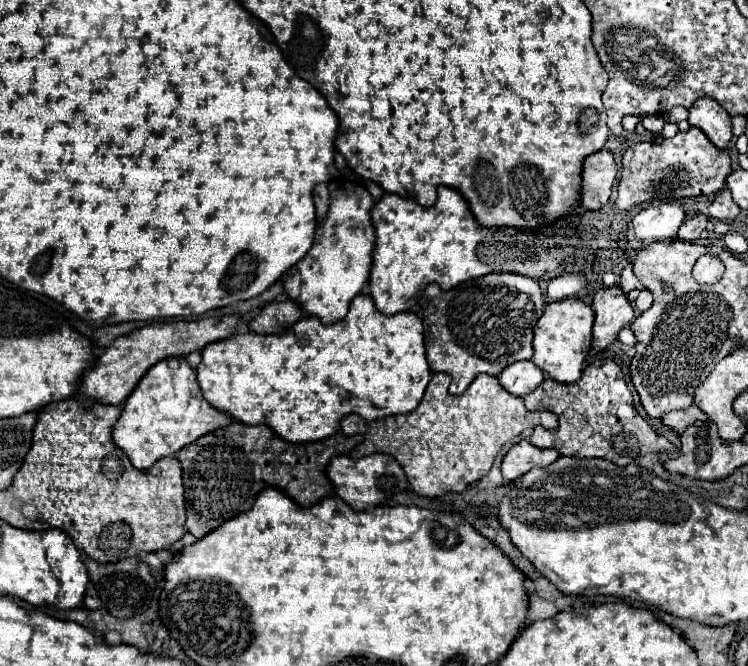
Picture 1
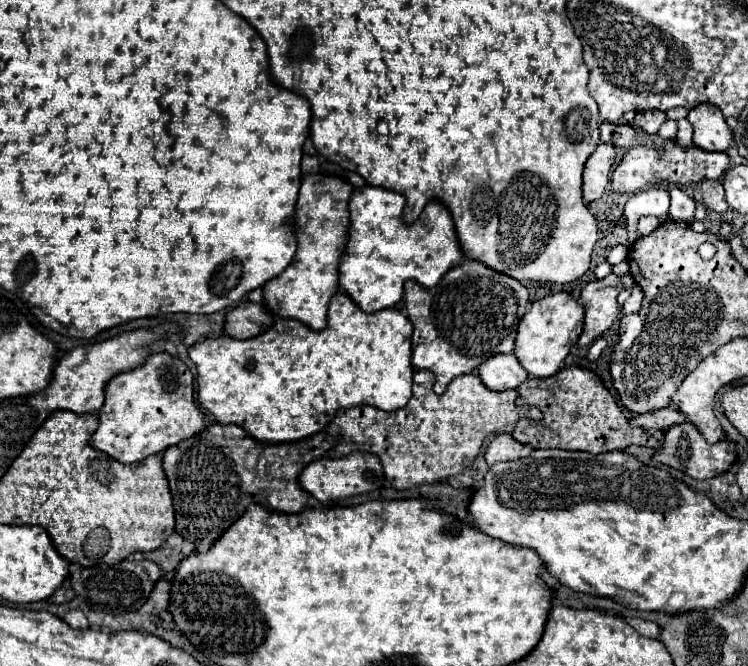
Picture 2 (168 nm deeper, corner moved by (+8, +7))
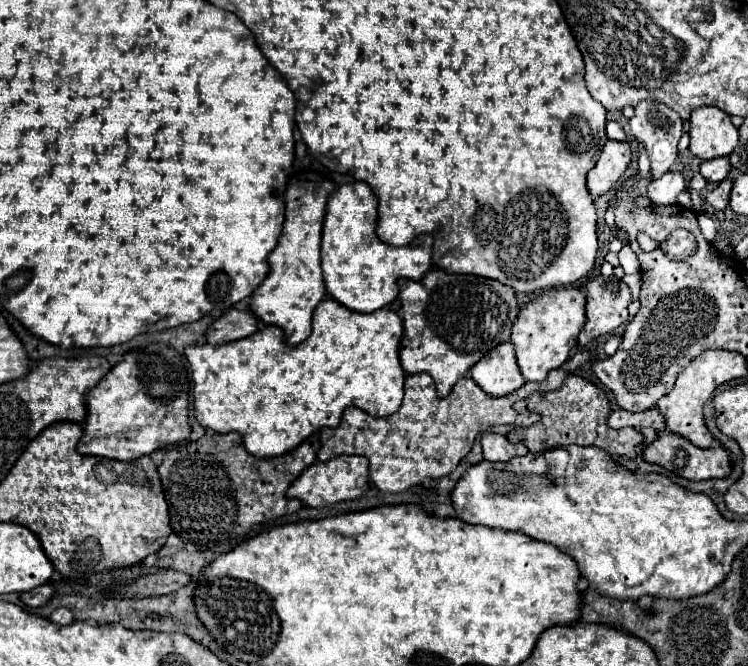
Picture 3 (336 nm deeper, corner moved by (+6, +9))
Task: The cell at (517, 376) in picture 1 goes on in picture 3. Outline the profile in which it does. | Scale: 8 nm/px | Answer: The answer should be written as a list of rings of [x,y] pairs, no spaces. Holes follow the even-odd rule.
[[[510,341],[490,349],[474,367],[470,367],[470,377],[490,397],[508,395],[524,385]]]

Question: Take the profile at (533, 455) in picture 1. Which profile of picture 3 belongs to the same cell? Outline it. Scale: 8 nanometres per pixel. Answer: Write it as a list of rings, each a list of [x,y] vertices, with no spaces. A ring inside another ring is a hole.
[[[486,433],[482,435],[482,455],[486,461],[510,461],[512,457],[526,455],[528,449],[522,443],[508,443],[504,435]]]

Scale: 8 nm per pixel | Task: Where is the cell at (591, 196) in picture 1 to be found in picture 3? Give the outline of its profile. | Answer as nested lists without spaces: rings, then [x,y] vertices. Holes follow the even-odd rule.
[[[608,141],[600,153],[596,167],[588,173],[588,189],[592,197],[608,193],[630,165],[630,145],[626,141]]]

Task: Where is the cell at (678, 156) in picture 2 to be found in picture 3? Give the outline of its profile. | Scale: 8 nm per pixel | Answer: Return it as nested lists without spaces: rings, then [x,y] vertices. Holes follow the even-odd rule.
[[[716,157],[714,161],[704,161],[700,165],[700,175],[706,177],[710,185],[718,185],[722,179],[726,179],[728,171],[730,171],[730,165],[726,157]]]

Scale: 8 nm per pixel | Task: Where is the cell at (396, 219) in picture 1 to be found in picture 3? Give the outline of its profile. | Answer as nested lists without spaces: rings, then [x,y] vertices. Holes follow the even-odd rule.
[[[362,181],[336,187],[326,203],[326,217],[322,225],[322,275],[326,291],[340,305],[372,313],[390,305],[398,297],[398,279],[422,279],[422,273],[432,267],[432,235],[422,235],[406,247],[392,247],[378,241],[376,229],[378,201],[370,187]]]

